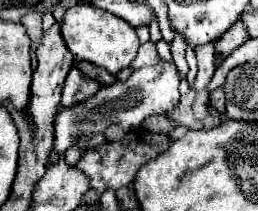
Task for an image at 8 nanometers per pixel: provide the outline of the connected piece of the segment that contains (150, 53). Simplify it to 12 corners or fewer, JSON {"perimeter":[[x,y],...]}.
{"perimeter":[[146,42],[138,48],[132,66],[148,66],[158,58],[156,46]]}

